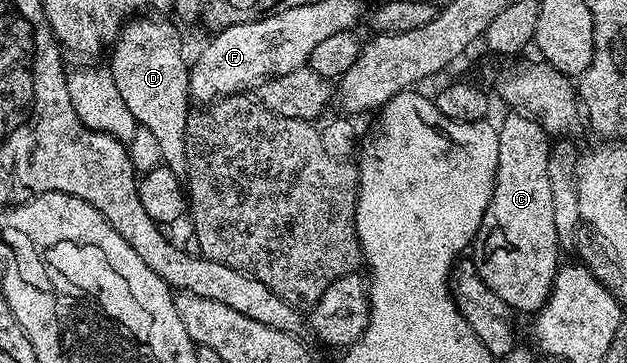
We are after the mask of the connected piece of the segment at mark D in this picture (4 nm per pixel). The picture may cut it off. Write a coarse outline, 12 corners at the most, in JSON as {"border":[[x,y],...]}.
{"border":[[136,16],[108,69],[163,167],[188,173],[190,66],[173,21]]}

